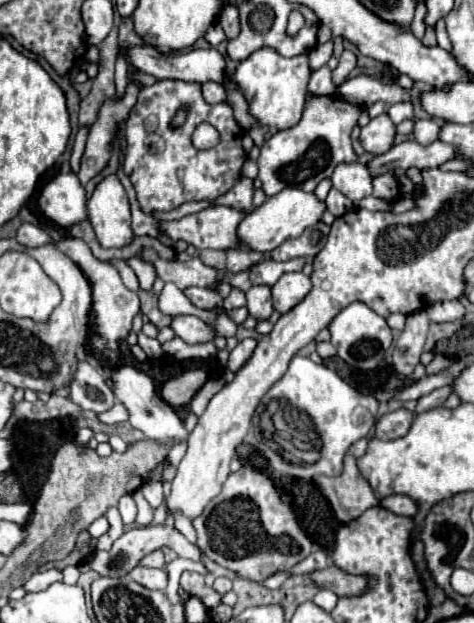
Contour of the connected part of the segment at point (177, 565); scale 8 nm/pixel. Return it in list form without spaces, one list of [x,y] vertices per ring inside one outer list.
[[[177,558],[177,560],[173,560],[171,564],[167,564],[167,595],[174,604],[184,604],[186,600],[185,597],[178,594],[179,581],[183,570],[195,570],[195,572],[199,572],[199,574],[207,574],[207,570],[205,570],[205,566],[203,566],[203,564],[199,564],[199,562],[194,562],[191,560]]]

